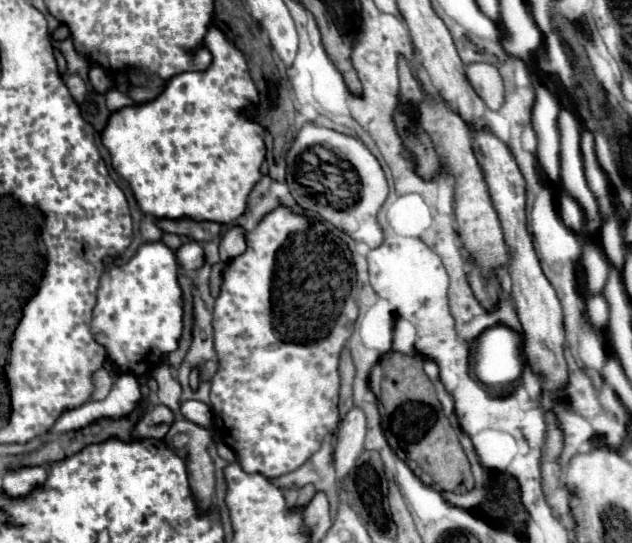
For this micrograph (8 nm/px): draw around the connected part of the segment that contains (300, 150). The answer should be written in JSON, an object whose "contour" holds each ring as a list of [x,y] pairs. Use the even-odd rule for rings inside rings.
{"contour":[[[306,123],[286,155],[286,165],[286,181],[298,205],[318,211],[326,221],[346,231],[354,241],[362,241],[368,247],[382,245],[384,233],[376,215],[388,197],[388,183],[378,159],[360,139]],[[322,149],[334,155],[334,163],[320,157]]]}

